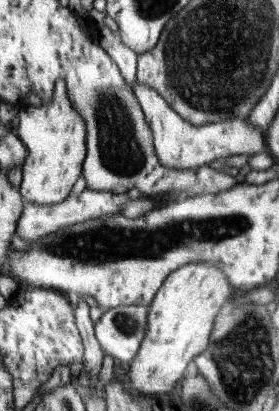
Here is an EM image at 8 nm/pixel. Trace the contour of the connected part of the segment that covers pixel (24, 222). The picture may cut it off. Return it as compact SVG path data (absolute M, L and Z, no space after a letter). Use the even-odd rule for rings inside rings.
M87 188L81 194L70 193L64 201L52 205L38 205L30 201L23 201L22 213L16 221L16 235L25 241L40 239L48 234L59 232L72 224L84 222L88 219L94 219L100 216L114 215L122 212L122 205L128 201L129 194L112 194L108 191L88 190Z

